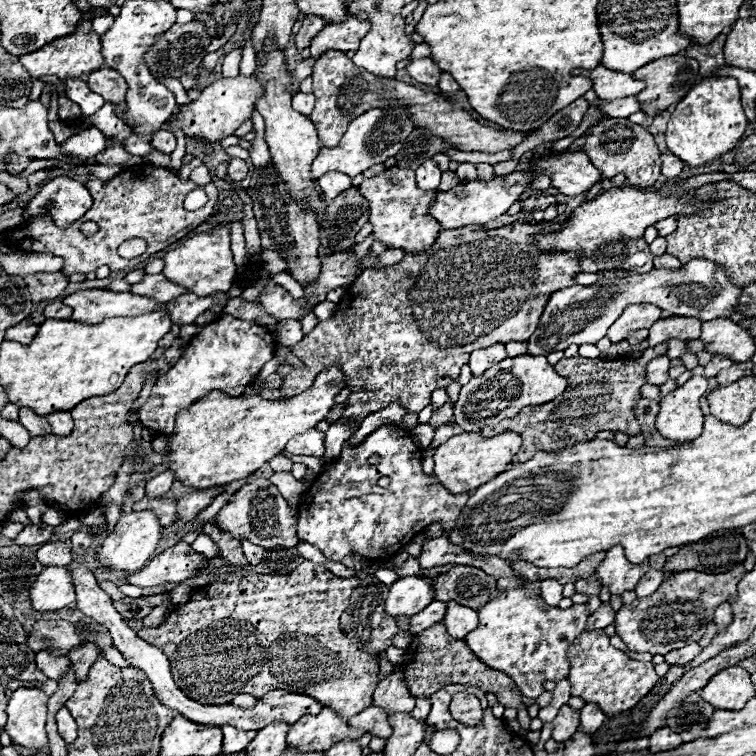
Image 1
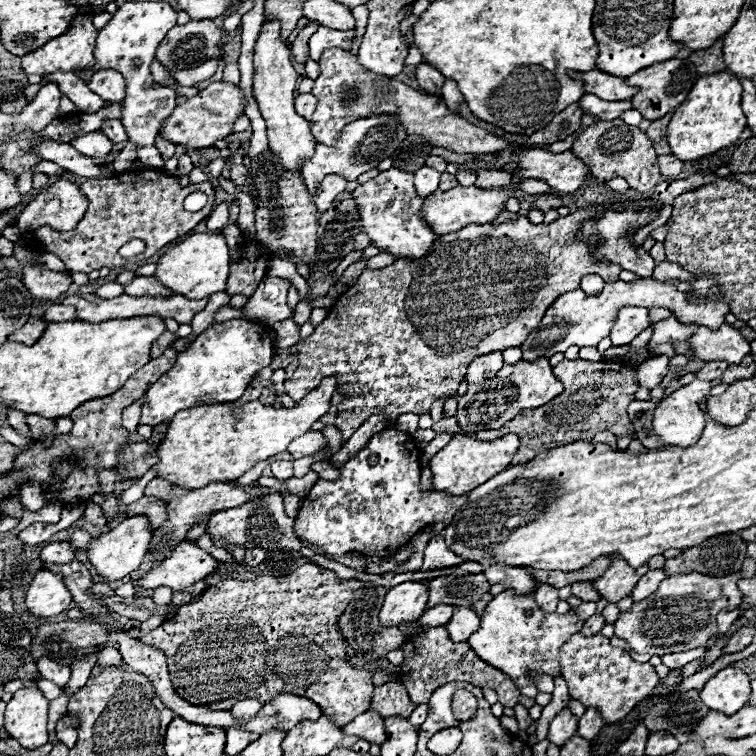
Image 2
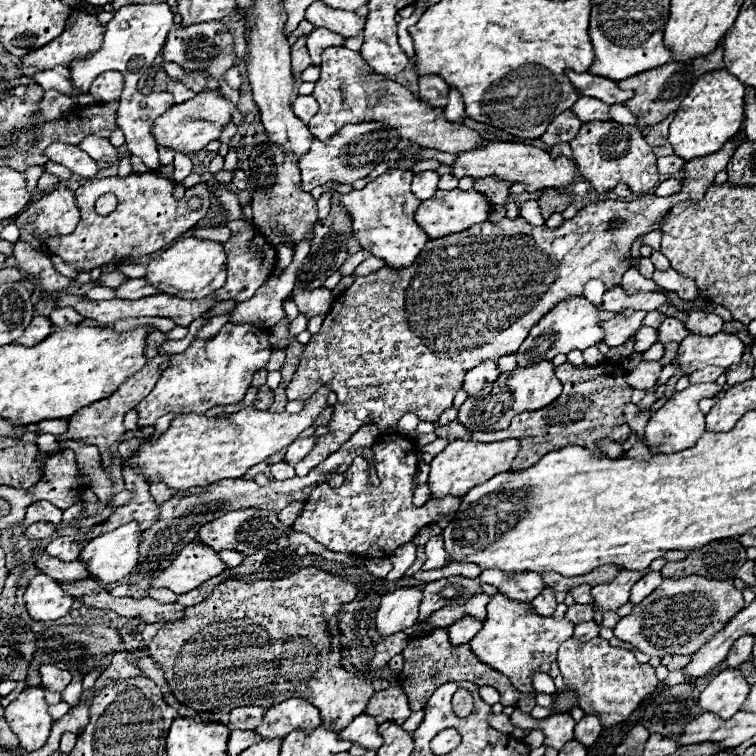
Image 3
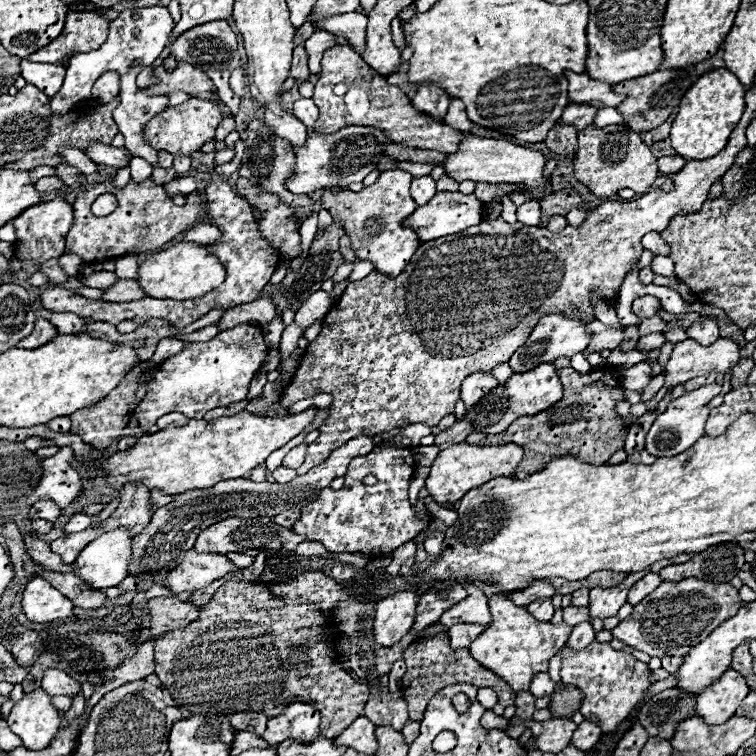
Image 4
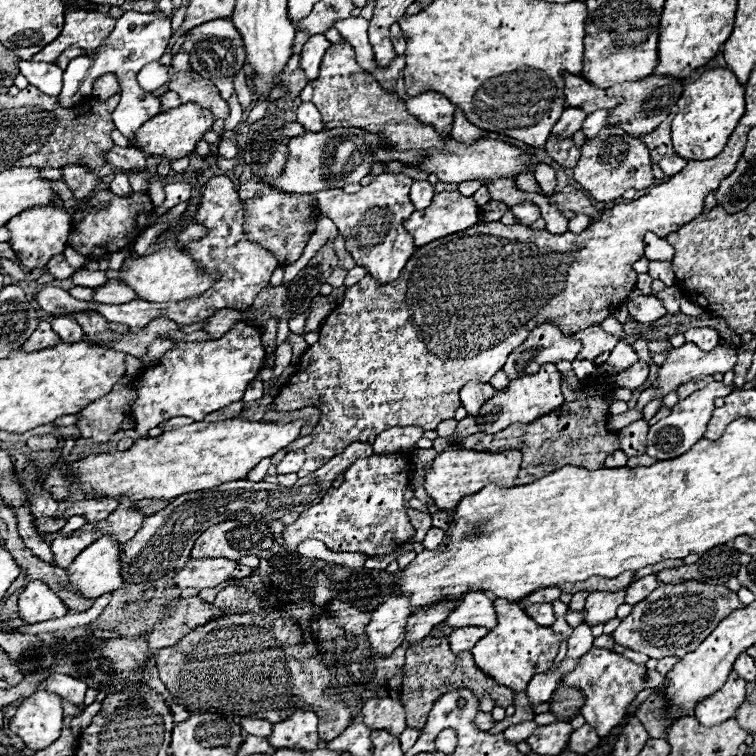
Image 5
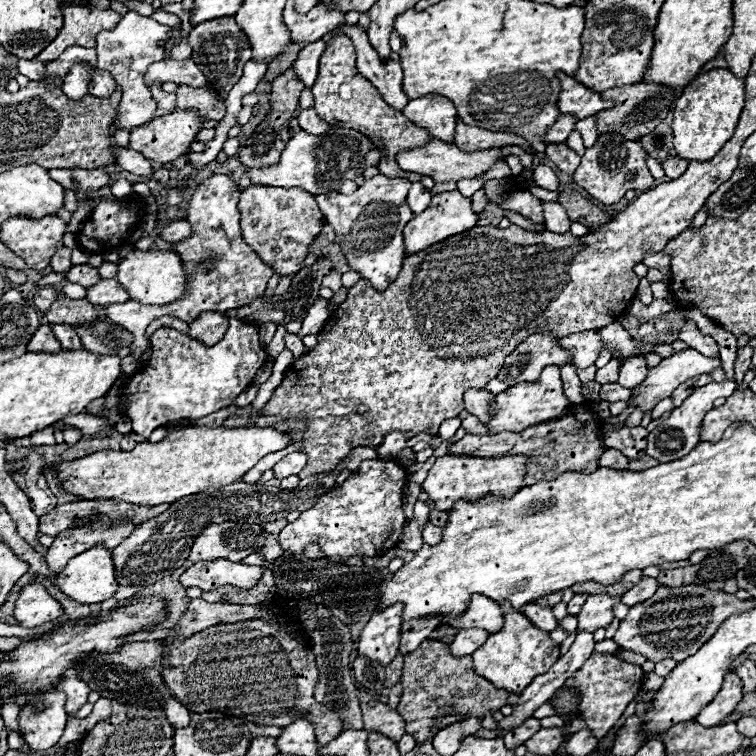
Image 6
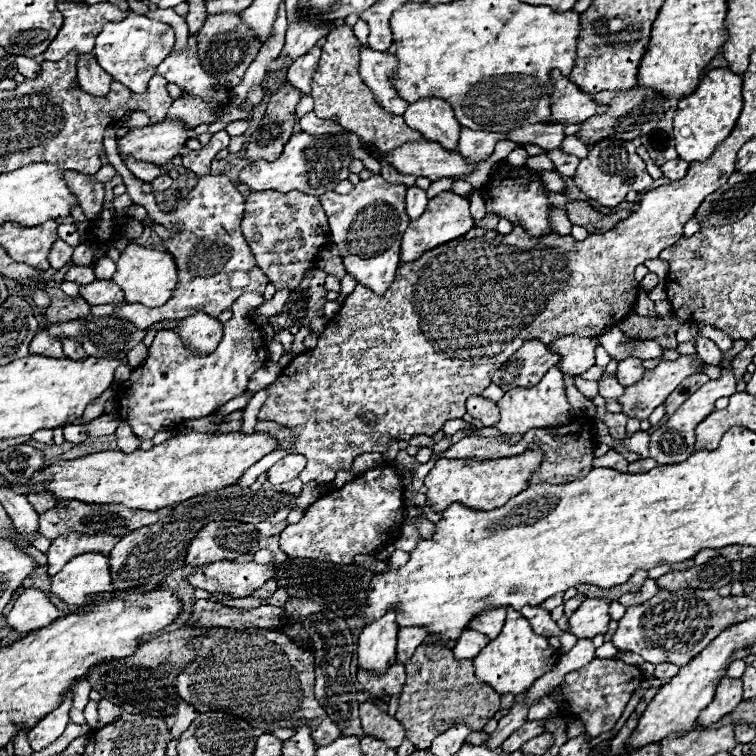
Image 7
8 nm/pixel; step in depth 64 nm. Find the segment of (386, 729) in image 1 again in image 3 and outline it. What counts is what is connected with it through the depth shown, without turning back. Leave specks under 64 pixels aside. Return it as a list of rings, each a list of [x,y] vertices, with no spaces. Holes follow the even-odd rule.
[[[360,714],[354,718],[342,732],[342,740],[352,740],[354,744],[360,744],[368,750],[378,750],[382,746],[382,738],[378,734],[378,722],[370,714]]]

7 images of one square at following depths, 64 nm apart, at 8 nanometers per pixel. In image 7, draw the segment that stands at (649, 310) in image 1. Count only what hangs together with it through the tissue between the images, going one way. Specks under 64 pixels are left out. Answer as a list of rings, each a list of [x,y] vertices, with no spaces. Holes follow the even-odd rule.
[[[564,336],[548,344],[550,350],[558,352],[562,360],[558,362],[560,370],[572,376],[586,372],[594,366],[594,350],[598,346],[598,338],[584,338],[584,336]]]

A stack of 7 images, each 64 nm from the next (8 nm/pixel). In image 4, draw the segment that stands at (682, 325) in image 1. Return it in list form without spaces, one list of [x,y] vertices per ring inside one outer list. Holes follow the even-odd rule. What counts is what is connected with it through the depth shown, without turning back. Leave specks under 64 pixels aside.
[[[668,322],[666,328],[664,328],[664,338],[666,338],[668,342],[674,342],[674,344],[676,344],[676,342],[688,338],[688,334],[686,334],[686,330],[680,328],[676,322]]]

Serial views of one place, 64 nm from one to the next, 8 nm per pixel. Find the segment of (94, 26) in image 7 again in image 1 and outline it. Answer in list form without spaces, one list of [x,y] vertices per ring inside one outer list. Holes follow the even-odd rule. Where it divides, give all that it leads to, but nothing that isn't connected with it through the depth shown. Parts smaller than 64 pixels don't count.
[[[82,20],[74,34],[70,34],[66,38],[58,38],[56,42],[44,46],[44,48],[32,52],[32,54],[24,54],[20,58],[20,62],[32,78],[40,80],[44,76],[56,76],[56,88],[64,90],[68,78],[82,78],[84,74],[100,70],[104,66],[104,56],[102,56],[102,50],[100,50],[100,38],[92,30],[90,20]]]

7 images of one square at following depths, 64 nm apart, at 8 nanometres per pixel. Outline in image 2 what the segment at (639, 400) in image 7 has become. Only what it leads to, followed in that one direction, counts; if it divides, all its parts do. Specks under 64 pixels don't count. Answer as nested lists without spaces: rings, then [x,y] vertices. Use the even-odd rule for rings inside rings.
[[[722,324],[718,330],[708,330],[700,326],[696,334],[688,340],[694,346],[694,358],[700,360],[726,360],[730,364],[740,364],[742,358],[750,356],[750,342],[730,324]]]

